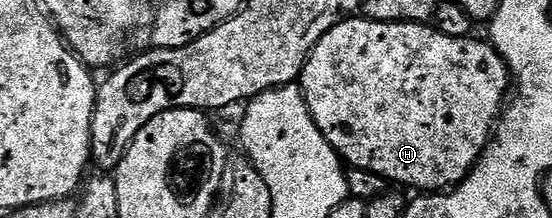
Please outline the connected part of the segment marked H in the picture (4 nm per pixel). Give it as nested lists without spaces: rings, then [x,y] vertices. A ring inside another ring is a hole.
[[[349,17],[337,27],[328,30],[318,41],[318,45],[314,45],[314,49],[308,54],[302,72],[302,90],[314,125],[318,125],[322,137],[330,141],[337,155],[349,168],[357,167],[366,169],[370,173],[378,173],[389,184],[399,185],[404,189],[417,187],[417,192],[420,193],[444,193],[461,183],[472,172],[473,165],[479,161],[480,154],[484,151],[498,122],[498,116],[505,106],[506,96],[510,91],[510,72],[504,64],[503,57],[491,42],[479,43],[476,37],[455,39],[443,35],[441,31],[436,30],[435,26],[427,23],[379,23],[363,17]]]

